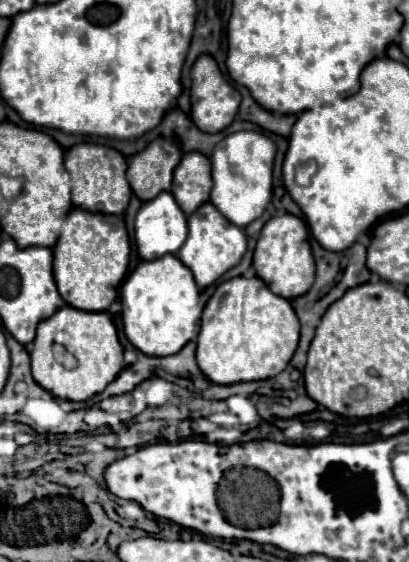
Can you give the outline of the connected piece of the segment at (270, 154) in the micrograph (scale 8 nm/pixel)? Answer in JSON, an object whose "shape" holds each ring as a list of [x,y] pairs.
{"shape":[[[237,131],[219,141],[213,149],[213,189],[211,203],[221,209],[229,221],[237,227],[247,227],[251,221],[259,219],[271,201],[273,187],[273,159],[277,145],[263,133],[257,131]]]}

